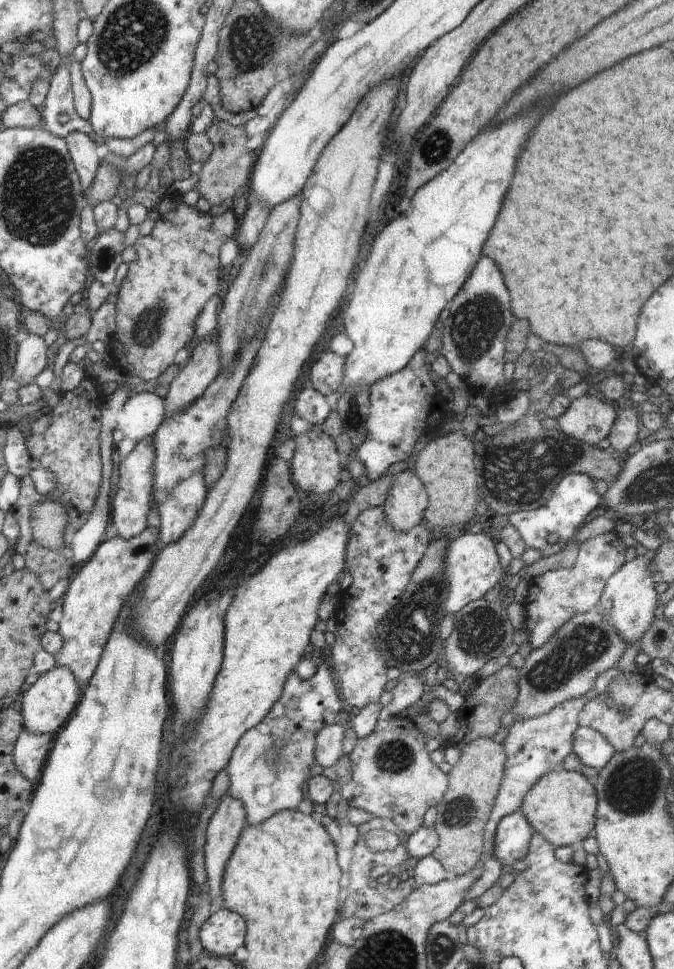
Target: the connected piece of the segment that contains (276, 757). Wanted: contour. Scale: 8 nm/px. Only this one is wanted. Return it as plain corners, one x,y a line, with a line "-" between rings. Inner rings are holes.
325,662
316,667
315,674
309,679
302,679
296,670
286,677
280,700
260,724
253,726
242,735
226,767
231,782
228,792
244,804
248,825
259,825
280,811
298,809
298,805
303,800
304,782
310,778
310,768
316,764
316,733
325,726
339,723
343,718
342,710
345,705
334,670

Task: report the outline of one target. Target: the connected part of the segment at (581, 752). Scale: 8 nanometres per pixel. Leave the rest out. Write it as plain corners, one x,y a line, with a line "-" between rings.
579,726
573,734
573,752
582,765
600,770
617,750
599,732

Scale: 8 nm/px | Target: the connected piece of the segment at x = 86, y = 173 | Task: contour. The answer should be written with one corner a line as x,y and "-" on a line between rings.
83,132
68,134
65,141
85,191
92,184
101,164
100,157
96,153
98,145
94,139

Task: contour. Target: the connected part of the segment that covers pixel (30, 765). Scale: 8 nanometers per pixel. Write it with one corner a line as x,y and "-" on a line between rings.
23,729
13,748
13,763
34,785
40,780
52,743
53,735
37,735

